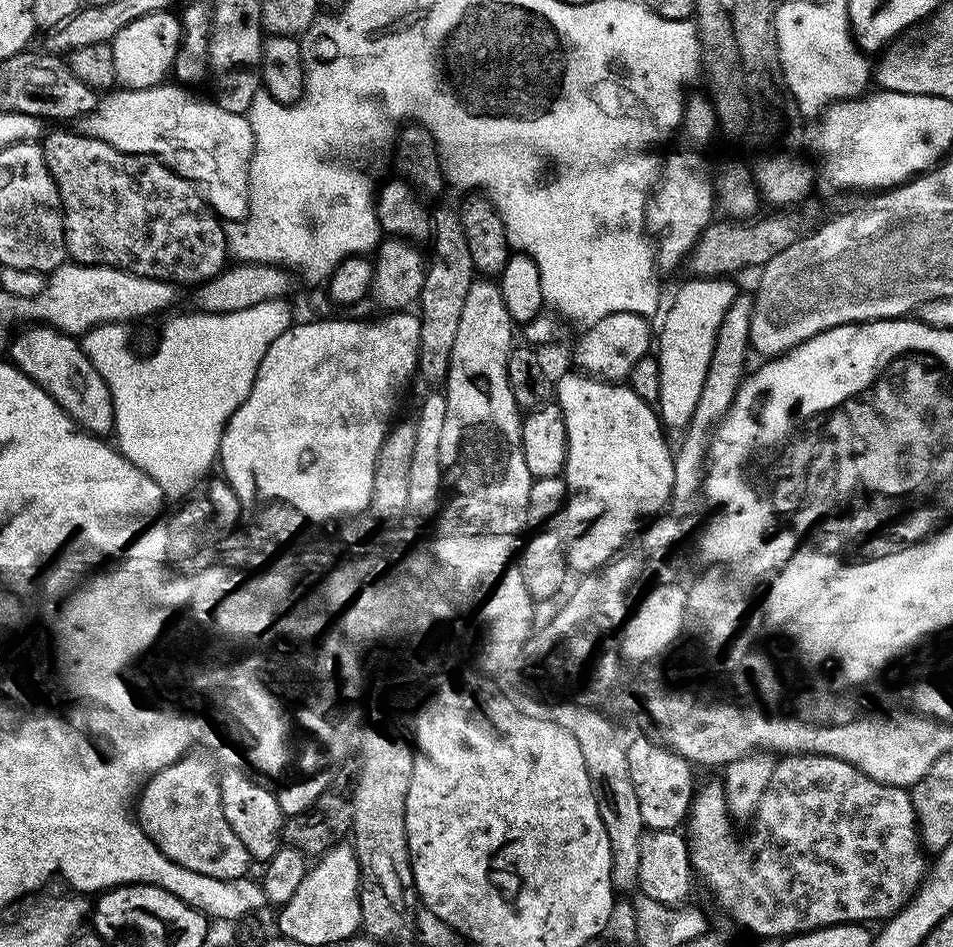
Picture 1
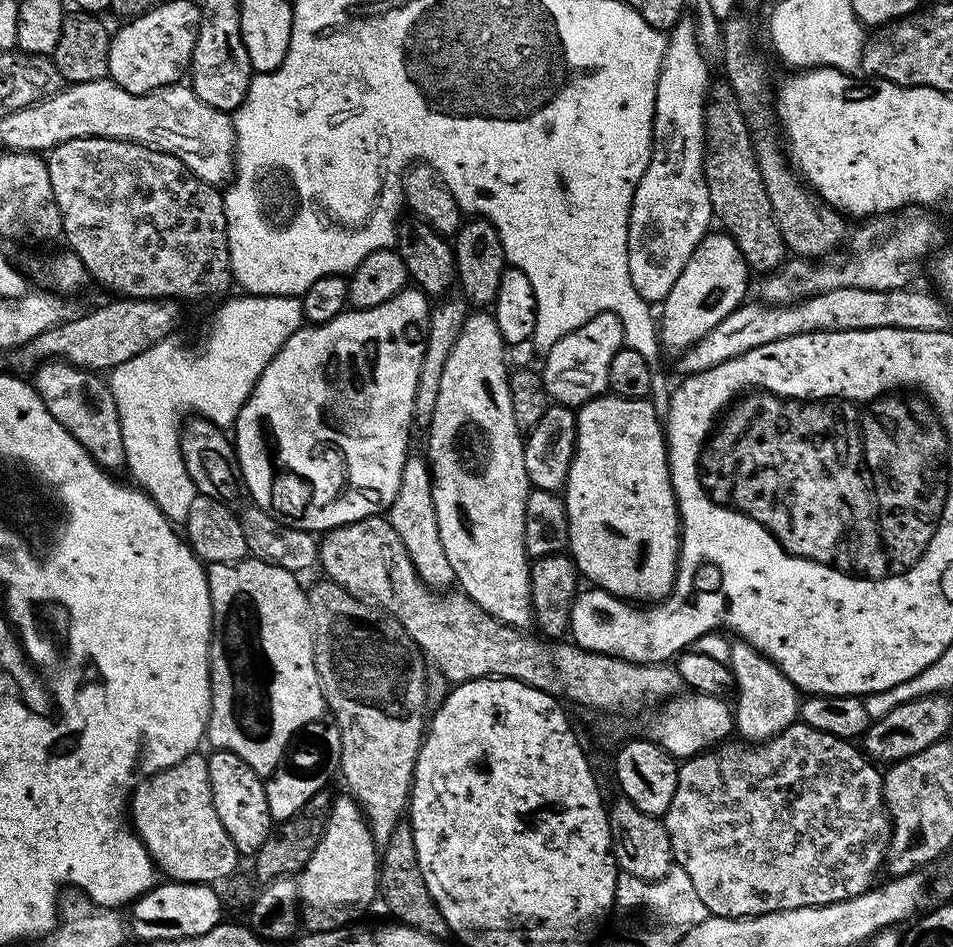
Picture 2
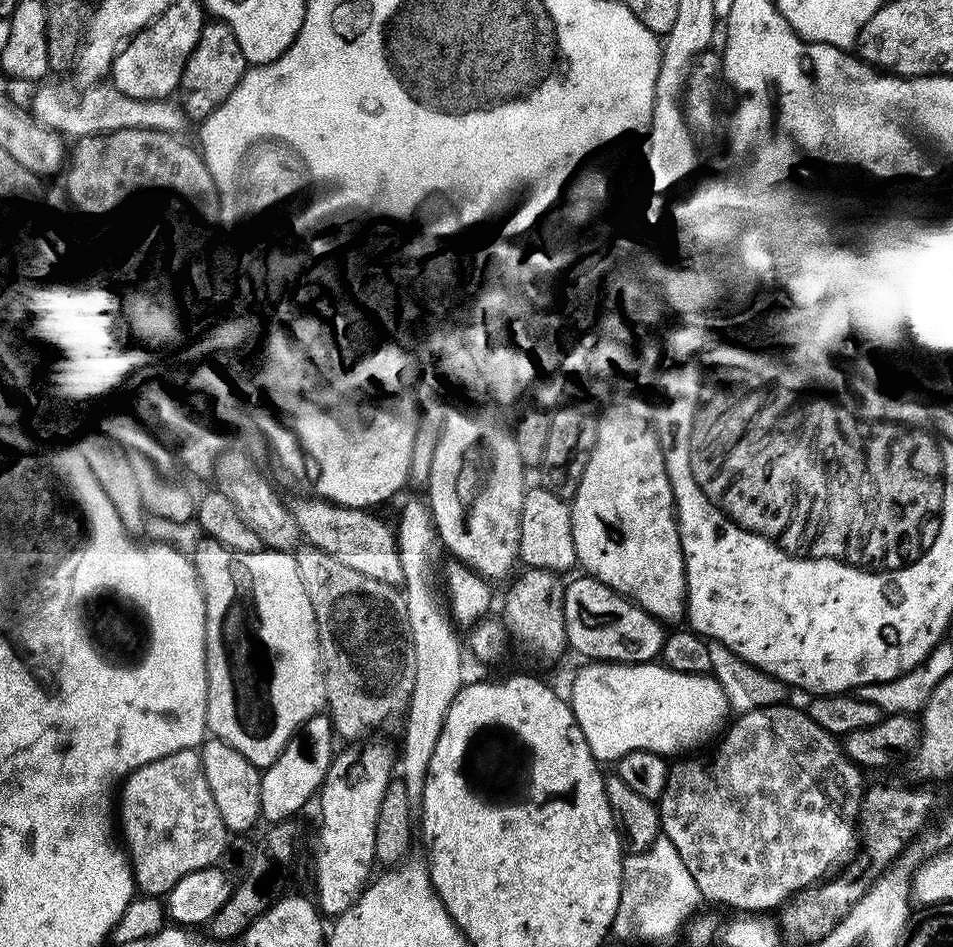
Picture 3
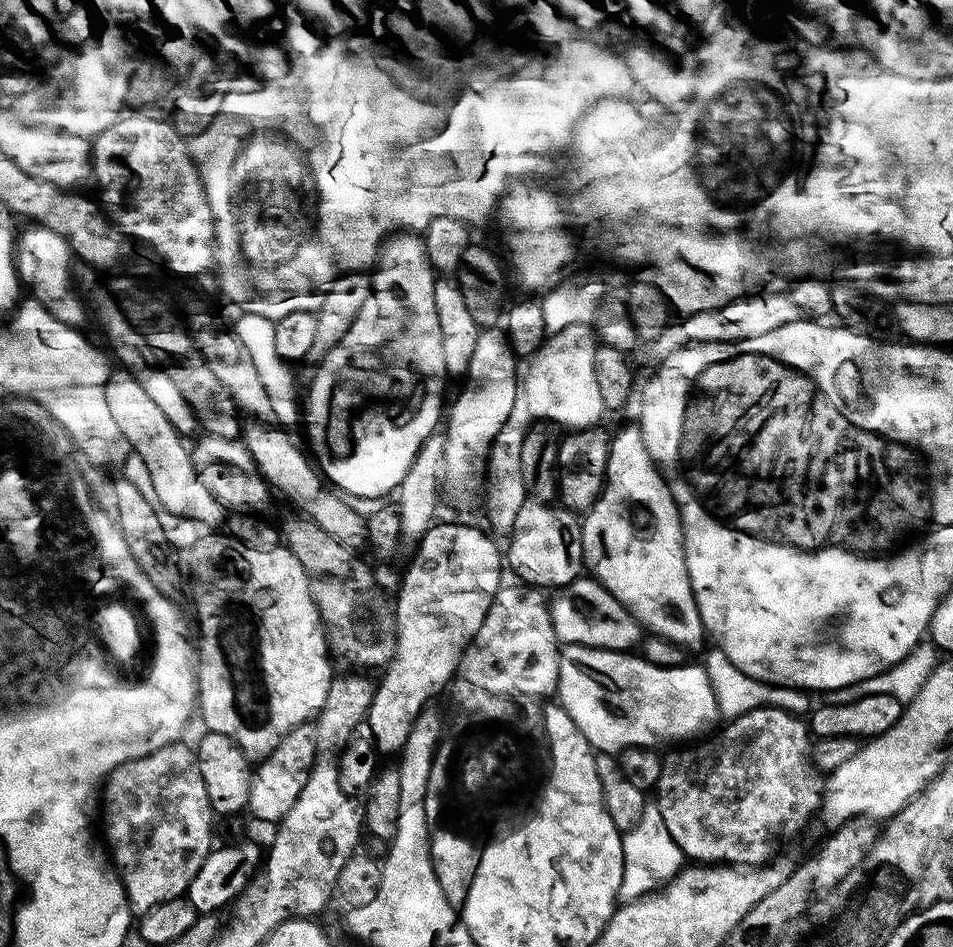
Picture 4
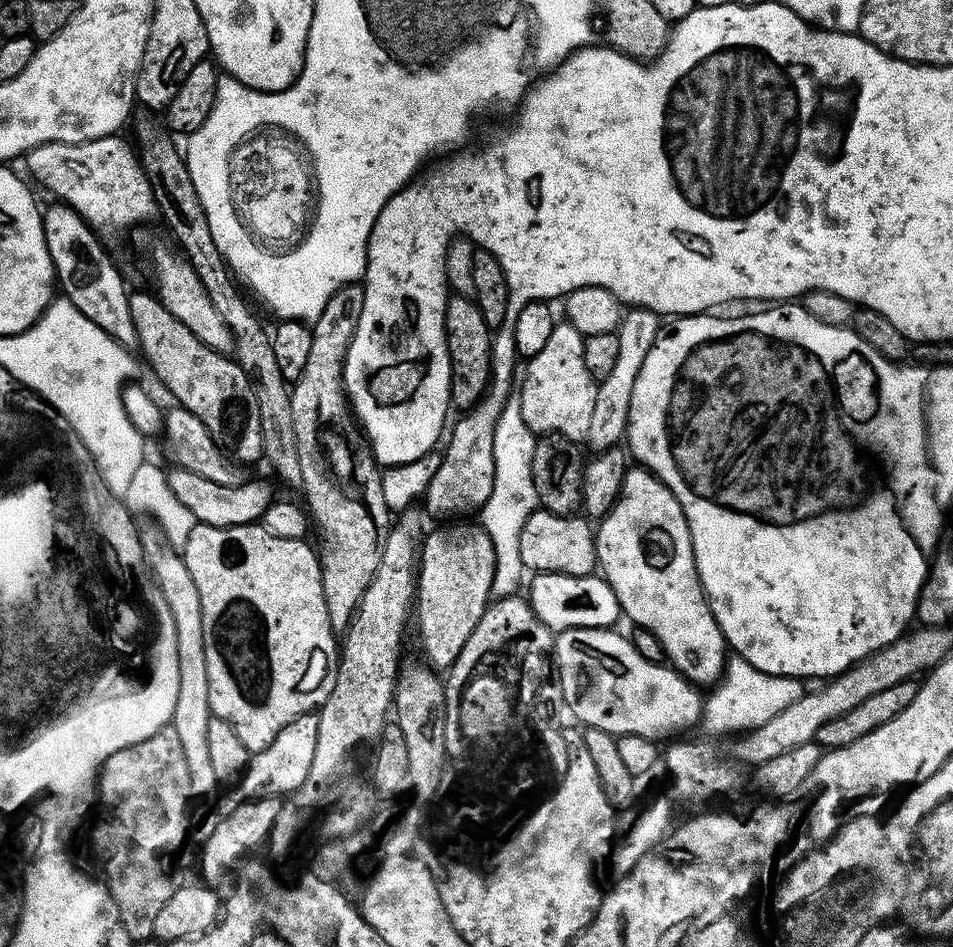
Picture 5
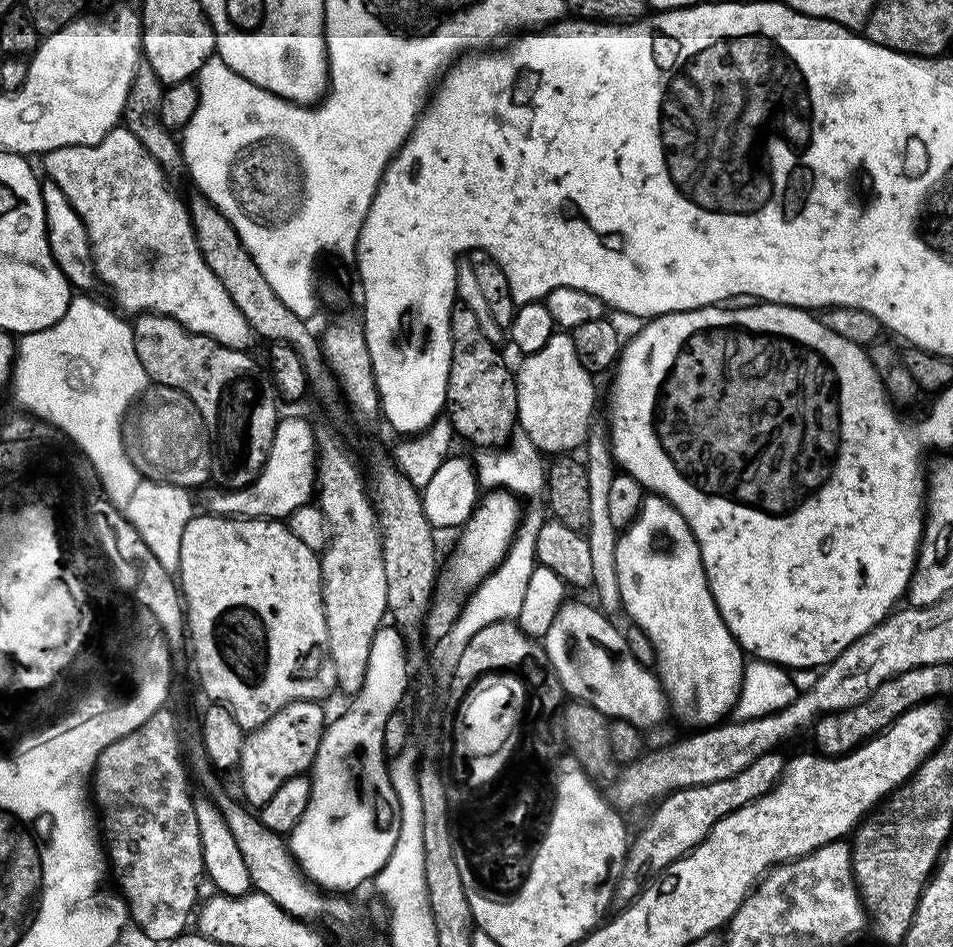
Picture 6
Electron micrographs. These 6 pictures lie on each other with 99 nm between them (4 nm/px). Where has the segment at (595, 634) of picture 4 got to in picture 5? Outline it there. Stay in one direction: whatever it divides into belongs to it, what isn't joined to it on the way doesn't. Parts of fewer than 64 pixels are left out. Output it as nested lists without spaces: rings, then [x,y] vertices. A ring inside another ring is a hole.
[[[546,572],[539,577],[540,585],[526,592],[532,605],[532,612],[553,633],[564,632],[568,628],[612,628],[616,619],[621,619],[620,603],[608,581],[599,575],[560,576],[556,572]]]

